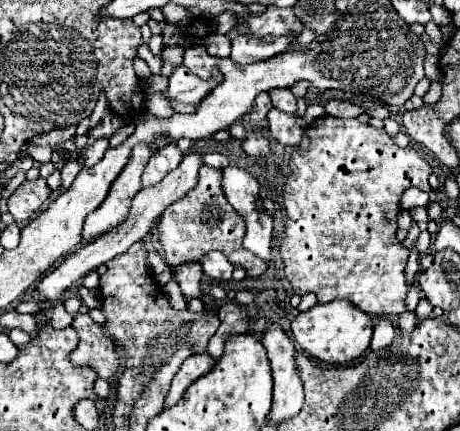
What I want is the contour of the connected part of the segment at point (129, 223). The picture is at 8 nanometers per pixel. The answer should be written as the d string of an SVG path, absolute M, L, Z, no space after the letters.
M190 152L190 154L186 154L184 160L180 162L180 166L178 166L174 172L170 172L162 182L158 182L156 186L150 186L150 188L142 188L142 190L134 196L130 214L128 214L126 222L120 224L120 228L112 230L110 234L104 234L104 236L98 238L94 244L86 244L86 246L80 248L78 252L68 254L58 268L54 268L54 270L50 270L48 274L44 274L44 278L42 278L40 284L38 284L38 286L40 286L40 288L38 288L38 296L40 296L40 300L52 300L52 302L56 302L56 306L38 312L34 318L50 320L52 326L56 326L56 330L62 330L62 328L70 326L70 324L72 324L72 316L64 310L64 304L62 304L62 300L60 300L62 294L70 288L72 282L84 278L88 272L96 270L100 264L106 264L106 262L112 260L114 256L124 254L134 242L138 242L138 240L142 240L146 234L150 234L150 228L152 228L154 222L160 218L160 214L162 214L172 202L184 198L186 192L196 186L196 182L198 182L198 170L200 170L200 166L202 166L202 158L200 158L200 156L202 156L200 152Z

